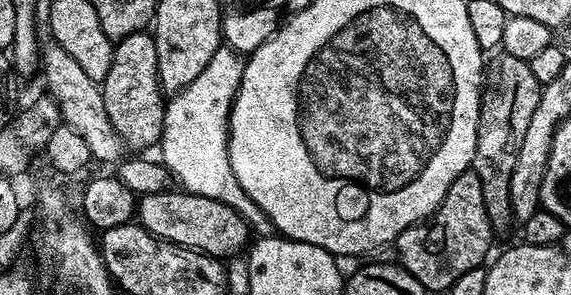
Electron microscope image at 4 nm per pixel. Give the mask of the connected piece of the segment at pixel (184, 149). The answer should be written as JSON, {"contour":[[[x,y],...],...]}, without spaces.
{"contour":[[[223,45],[214,54],[212,61],[208,61],[208,65],[204,65],[200,77],[196,77],[196,81],[192,81],[192,85],[188,85],[183,91],[175,91],[169,96],[160,140],[160,148],[162,147],[160,162],[173,176],[181,190],[191,195],[212,197],[212,201],[220,201],[224,205],[228,205],[230,209],[236,209],[236,213],[240,213],[240,217],[244,217],[244,221],[257,238],[272,239],[275,238],[276,232],[268,213],[264,213],[264,209],[260,209],[260,205],[256,205],[256,201],[252,201],[252,197],[248,197],[248,193],[244,191],[240,181],[236,181],[236,173],[232,173],[232,165],[228,157],[230,110],[234,104],[240,81],[244,77],[245,68],[246,59],[239,52]]]}

